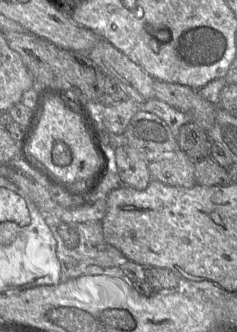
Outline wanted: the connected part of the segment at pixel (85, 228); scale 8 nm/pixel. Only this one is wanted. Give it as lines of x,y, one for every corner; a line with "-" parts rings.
85,222
76,225
80,236
77,249
69,249
62,237
56,234
57,257
62,268
61,282
83,275
100,275
107,268
120,268
128,259
105,241
102,222

